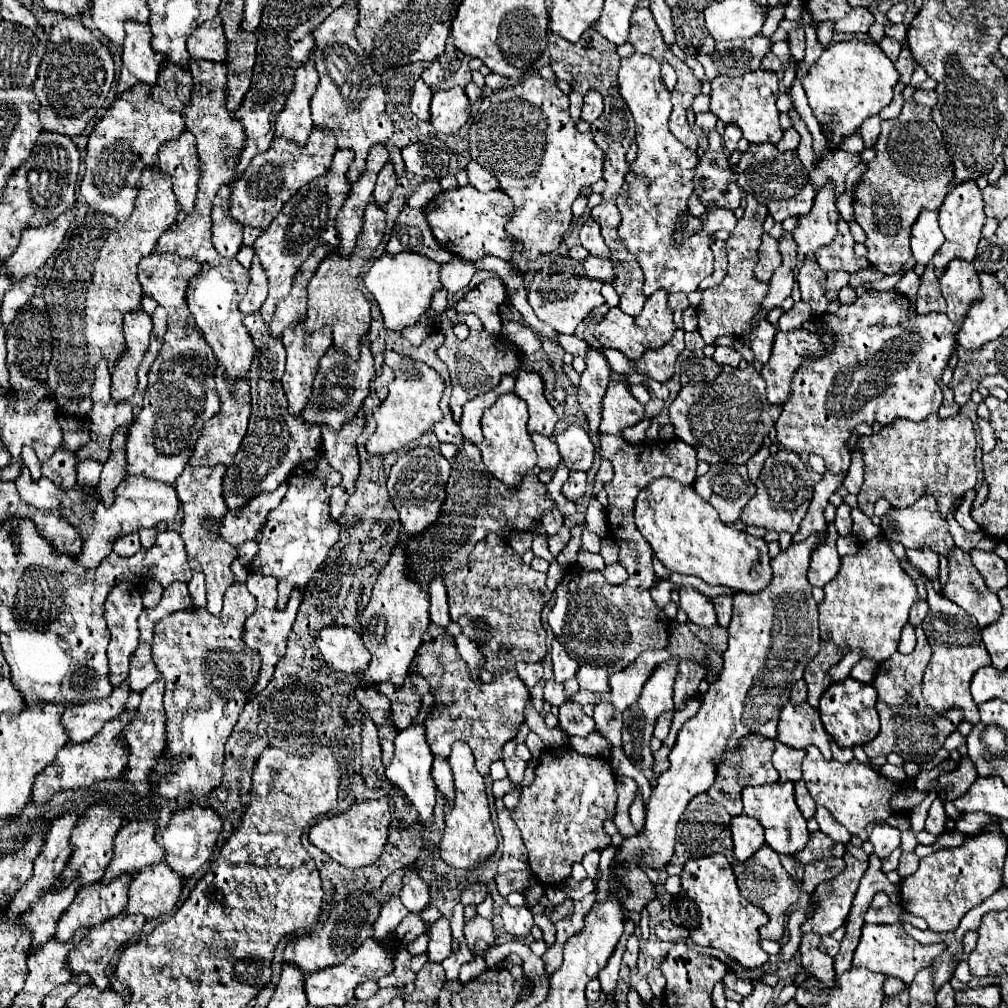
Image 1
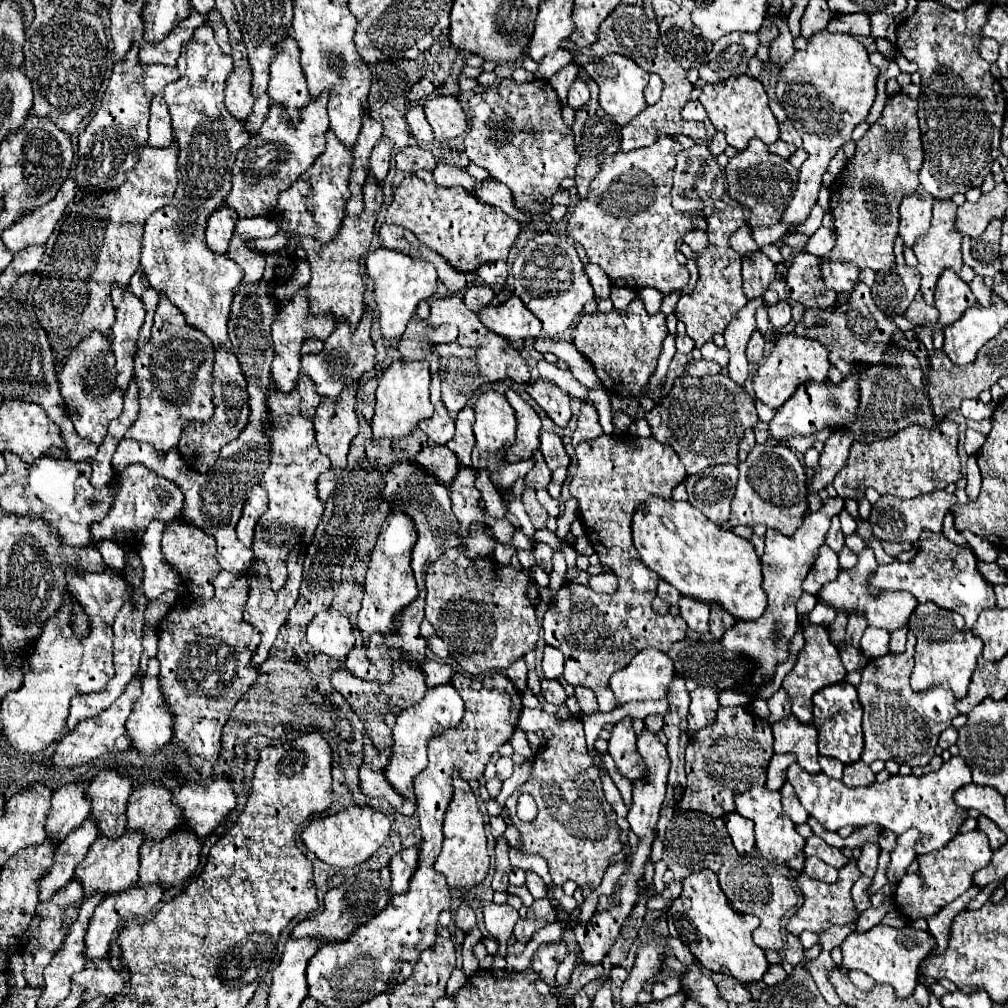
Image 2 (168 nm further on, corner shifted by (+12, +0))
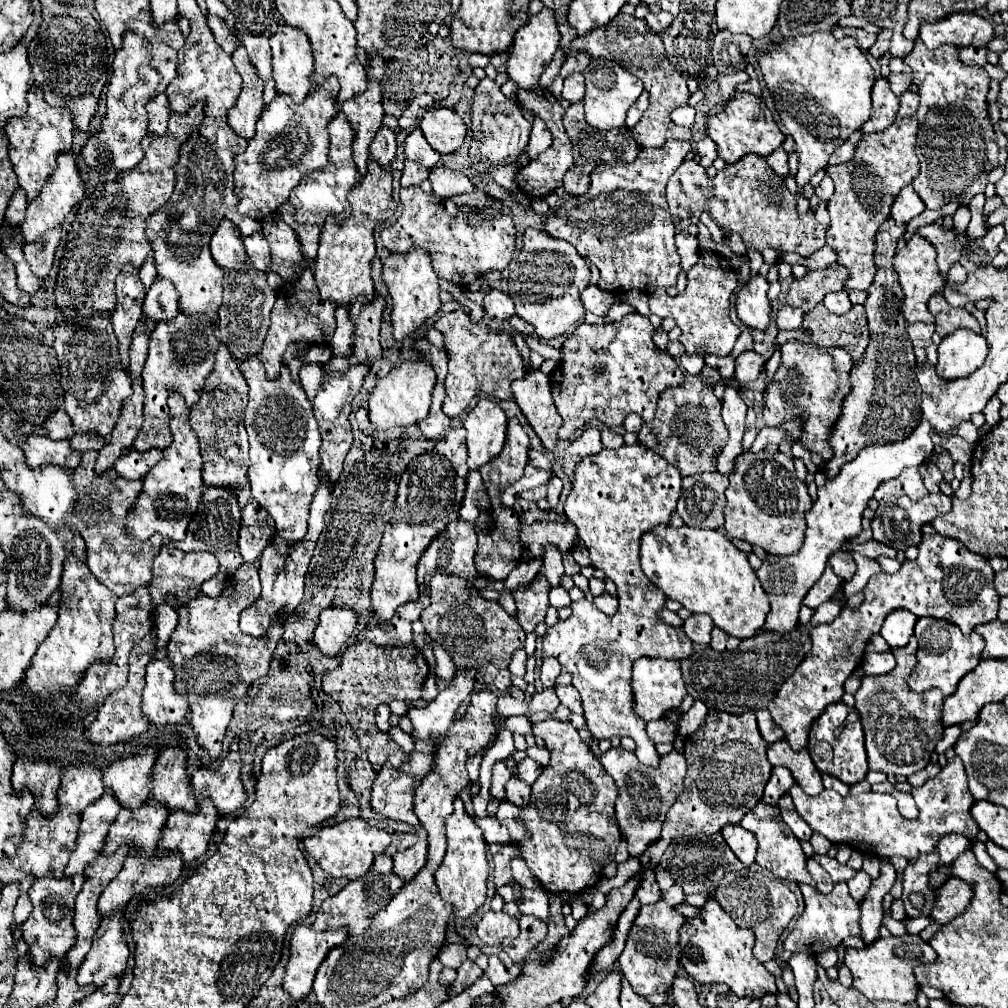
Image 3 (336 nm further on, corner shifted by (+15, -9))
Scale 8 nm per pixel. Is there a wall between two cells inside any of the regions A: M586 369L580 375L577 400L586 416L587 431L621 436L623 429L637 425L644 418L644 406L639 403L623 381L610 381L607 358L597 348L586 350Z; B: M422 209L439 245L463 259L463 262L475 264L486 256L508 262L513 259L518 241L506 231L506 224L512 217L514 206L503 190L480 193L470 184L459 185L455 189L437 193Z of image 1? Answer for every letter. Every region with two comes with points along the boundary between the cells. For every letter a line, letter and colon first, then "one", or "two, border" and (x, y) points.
A: two, border (609, 380), (601, 401), (602, 411), (598, 427), (599, 431)
B: one

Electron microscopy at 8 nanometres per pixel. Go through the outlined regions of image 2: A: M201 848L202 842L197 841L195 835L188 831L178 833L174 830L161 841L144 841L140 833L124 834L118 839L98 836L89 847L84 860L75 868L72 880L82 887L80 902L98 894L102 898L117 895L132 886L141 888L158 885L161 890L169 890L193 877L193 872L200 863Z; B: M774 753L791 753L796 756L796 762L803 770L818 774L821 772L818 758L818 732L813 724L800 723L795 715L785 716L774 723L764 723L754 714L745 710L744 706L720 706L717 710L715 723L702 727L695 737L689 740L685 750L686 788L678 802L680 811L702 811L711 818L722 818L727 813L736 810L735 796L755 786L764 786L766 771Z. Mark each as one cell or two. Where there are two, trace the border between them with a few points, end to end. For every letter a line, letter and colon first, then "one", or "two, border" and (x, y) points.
A: two, border (144, 841), (138, 853), (139, 865), (136, 885)
B: two, border (769, 723), (773, 737), (774, 752)

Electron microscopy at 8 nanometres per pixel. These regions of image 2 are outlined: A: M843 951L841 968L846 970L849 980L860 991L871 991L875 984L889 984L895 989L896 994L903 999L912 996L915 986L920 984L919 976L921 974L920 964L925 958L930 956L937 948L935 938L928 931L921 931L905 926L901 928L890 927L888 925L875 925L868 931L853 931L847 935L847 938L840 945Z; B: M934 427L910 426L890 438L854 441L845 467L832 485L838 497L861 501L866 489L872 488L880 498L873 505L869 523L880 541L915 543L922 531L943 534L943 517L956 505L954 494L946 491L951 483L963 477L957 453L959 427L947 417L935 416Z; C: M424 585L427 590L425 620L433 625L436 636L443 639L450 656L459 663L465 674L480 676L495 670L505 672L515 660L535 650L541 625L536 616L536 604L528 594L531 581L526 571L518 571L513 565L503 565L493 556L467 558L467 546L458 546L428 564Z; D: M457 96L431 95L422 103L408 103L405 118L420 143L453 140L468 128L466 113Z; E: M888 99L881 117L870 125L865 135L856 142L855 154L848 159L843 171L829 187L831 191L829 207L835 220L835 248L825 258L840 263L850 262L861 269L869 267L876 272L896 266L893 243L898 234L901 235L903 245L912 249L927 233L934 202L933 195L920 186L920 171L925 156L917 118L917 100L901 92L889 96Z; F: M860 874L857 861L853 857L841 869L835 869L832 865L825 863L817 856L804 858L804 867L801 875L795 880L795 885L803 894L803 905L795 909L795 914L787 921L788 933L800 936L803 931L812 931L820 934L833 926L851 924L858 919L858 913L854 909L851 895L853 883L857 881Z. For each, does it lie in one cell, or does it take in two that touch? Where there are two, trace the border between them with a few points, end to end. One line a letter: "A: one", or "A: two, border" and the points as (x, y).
A: two, border (847, 971), (849, 969), (863, 971), (876, 983)
B: two, border (945, 490), (924, 492), (906, 499), (898, 498), (891, 494), (880, 496)
C: one
D: two, border (421, 103), (427, 121), (434, 139)
E: two, border (920, 186), (899, 203), (898, 233)
F: two, border (838, 869), (837, 878), (832, 882), (825, 882), (801, 872)

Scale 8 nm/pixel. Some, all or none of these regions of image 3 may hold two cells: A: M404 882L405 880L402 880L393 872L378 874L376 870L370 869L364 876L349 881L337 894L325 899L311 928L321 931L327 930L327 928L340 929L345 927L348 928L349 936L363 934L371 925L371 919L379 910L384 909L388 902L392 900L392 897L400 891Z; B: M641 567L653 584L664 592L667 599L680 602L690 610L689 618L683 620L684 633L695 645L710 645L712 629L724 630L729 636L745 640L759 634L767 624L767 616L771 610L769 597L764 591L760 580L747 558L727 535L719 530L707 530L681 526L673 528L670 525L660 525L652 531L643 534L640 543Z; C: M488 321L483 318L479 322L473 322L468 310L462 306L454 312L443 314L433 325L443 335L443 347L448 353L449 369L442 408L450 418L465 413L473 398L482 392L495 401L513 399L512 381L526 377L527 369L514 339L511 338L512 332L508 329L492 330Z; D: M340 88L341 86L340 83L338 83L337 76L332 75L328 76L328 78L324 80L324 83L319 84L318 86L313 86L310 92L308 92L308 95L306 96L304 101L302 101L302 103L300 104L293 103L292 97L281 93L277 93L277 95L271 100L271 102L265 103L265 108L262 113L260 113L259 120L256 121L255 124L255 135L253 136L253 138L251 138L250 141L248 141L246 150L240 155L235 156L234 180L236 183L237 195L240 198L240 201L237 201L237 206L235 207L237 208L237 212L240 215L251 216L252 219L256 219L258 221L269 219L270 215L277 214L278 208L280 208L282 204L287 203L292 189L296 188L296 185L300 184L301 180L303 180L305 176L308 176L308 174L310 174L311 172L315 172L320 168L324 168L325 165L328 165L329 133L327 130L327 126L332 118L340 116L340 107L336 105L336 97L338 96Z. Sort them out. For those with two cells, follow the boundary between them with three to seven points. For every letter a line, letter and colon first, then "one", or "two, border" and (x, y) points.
A: one
B: two, border (693, 614), (705, 613), (715, 626)
C: one
D: one

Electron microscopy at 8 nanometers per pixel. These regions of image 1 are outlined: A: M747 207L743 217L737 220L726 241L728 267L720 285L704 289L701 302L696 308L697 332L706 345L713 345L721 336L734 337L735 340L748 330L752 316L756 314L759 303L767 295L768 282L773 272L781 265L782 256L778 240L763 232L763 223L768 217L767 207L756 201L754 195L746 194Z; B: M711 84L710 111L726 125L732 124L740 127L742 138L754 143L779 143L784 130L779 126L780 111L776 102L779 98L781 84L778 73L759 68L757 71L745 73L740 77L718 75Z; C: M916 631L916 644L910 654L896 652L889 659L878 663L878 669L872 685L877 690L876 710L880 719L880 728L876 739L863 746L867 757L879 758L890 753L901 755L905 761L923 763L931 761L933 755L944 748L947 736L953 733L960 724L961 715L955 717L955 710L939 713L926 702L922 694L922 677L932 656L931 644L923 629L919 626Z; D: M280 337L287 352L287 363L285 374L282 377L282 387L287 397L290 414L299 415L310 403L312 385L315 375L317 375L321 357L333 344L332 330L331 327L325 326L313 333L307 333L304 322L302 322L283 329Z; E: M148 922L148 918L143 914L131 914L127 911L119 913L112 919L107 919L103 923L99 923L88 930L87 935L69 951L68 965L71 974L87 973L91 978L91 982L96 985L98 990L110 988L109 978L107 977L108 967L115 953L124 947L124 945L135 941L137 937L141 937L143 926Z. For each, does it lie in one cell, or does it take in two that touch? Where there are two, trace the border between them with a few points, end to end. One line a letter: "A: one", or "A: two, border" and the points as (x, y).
A: two, border (764, 233), (757, 247), (757, 259), (753, 267), (753, 273), (758, 280), (767, 282)
B: one
C: one
D: one
E: one

